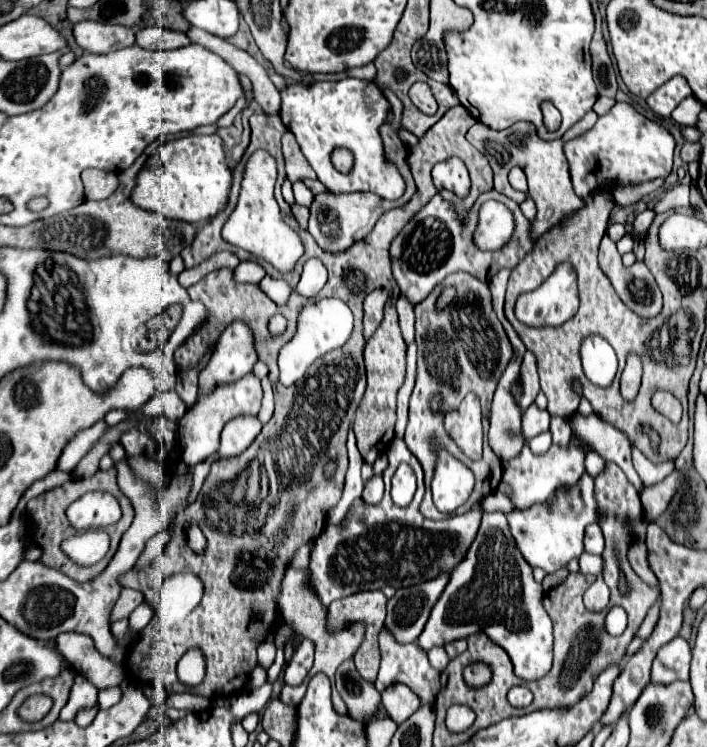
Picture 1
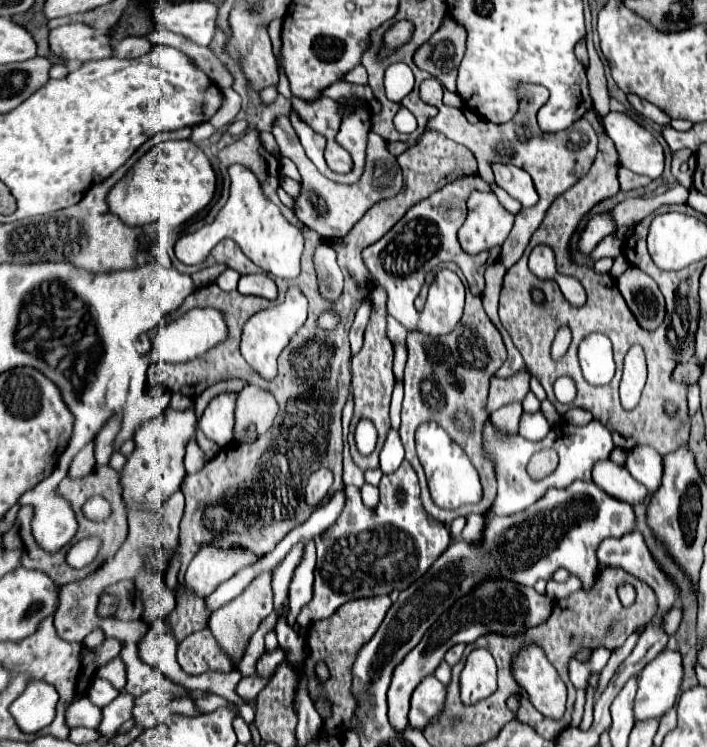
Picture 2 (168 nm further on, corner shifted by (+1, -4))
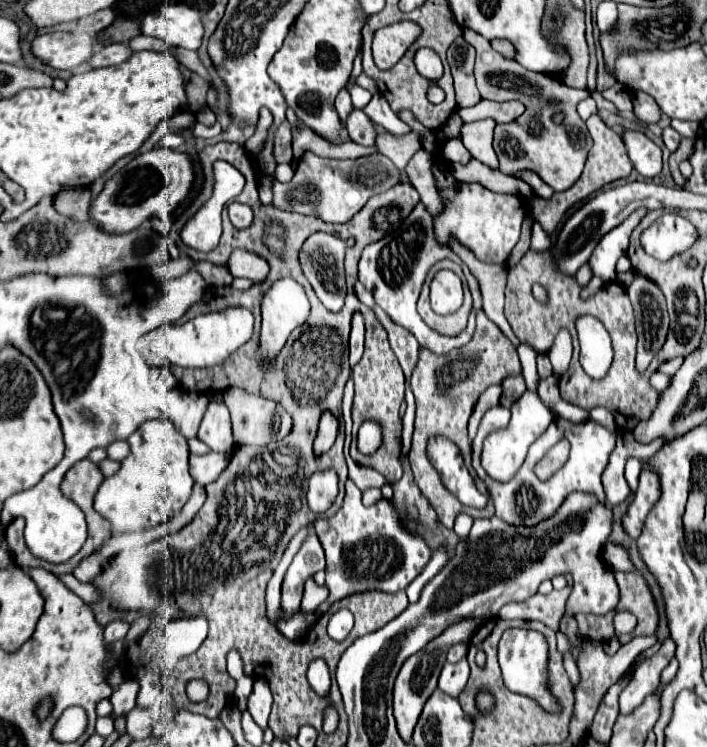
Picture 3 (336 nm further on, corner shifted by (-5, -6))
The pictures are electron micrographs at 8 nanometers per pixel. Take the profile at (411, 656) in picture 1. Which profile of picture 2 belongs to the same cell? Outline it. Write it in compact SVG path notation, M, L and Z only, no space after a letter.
M434 675L424 677L410 699L409 724L424 729L424 725L444 707L444 697L444 685Z

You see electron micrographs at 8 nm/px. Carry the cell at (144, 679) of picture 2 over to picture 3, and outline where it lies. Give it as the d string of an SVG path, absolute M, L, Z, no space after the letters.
M124 681L118 685L110 697L112 703L112 719L114 717L124 717L128 711L134 709L136 705L136 695L138 695L138 683L136 681Z

